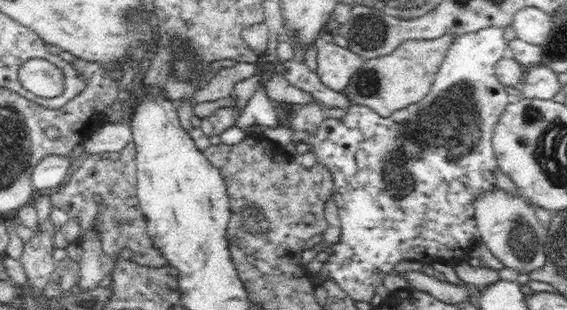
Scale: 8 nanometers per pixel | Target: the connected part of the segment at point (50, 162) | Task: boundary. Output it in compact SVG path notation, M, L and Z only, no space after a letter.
M81 145L74 148L74 155L70 159L61 156L46 156L38 162L32 172L32 183L36 190L59 188L62 180L68 174L68 168L74 158L83 154Z

